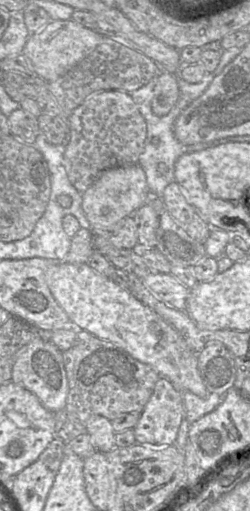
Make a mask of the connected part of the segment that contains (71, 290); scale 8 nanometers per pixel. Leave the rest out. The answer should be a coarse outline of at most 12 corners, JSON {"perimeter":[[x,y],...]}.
{"perimeter":[[87,264],[47,270],[76,329],[209,395],[197,355],[155,312]]}

